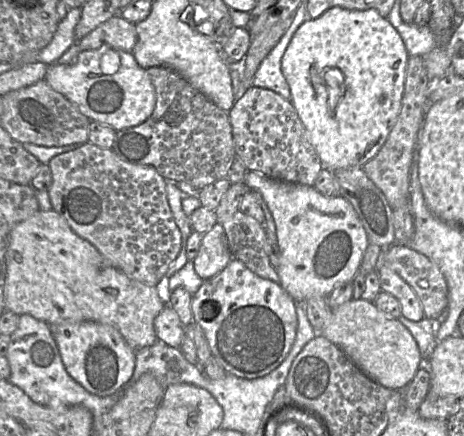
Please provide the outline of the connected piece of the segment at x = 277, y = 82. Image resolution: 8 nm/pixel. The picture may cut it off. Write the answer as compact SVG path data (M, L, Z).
M302 2L296 10L294 20L278 44L263 59L252 80L252 85L270 89L283 98L291 101L290 87L282 73L281 61L293 35L305 21L311 19L307 10L307 2Z

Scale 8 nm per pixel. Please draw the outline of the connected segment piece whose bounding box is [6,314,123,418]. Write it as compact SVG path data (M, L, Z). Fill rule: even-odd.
M28 314L20 315L18 328L10 335L6 358L10 366L8 381L21 388L32 401L43 406L57 408L80 405L87 408L95 418L106 413L123 394L123 389L119 389L116 393L107 397L99 397L86 391L66 371L49 324Z

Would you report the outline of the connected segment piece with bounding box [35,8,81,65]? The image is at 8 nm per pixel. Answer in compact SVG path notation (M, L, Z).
M70 8L66 16L58 21L52 41L35 56L35 62L46 65L55 63L74 43L75 27L81 17L81 8Z

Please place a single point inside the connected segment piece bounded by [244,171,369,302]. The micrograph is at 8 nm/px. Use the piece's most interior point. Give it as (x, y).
(321, 240)

